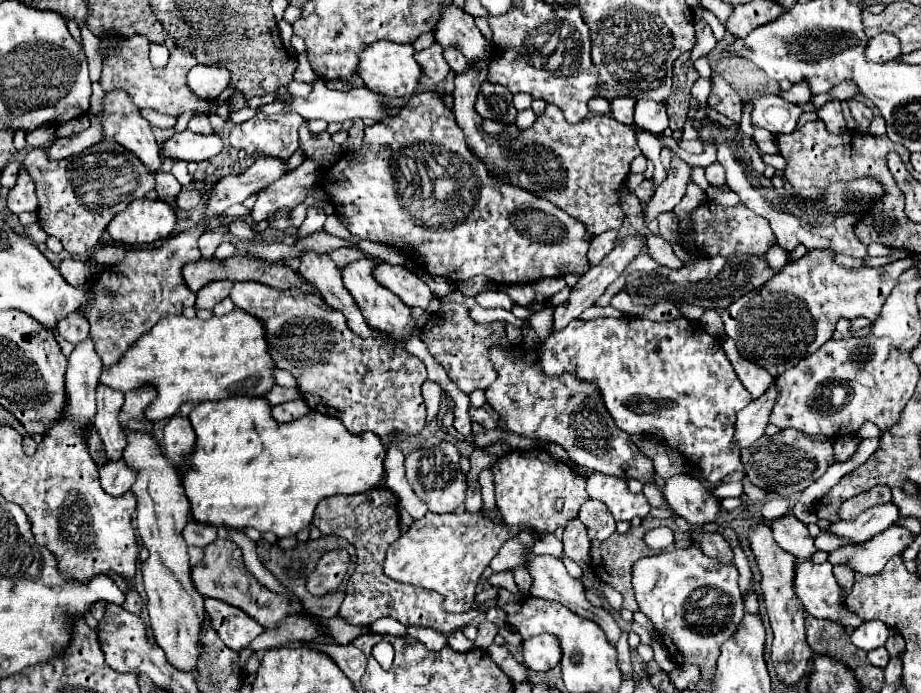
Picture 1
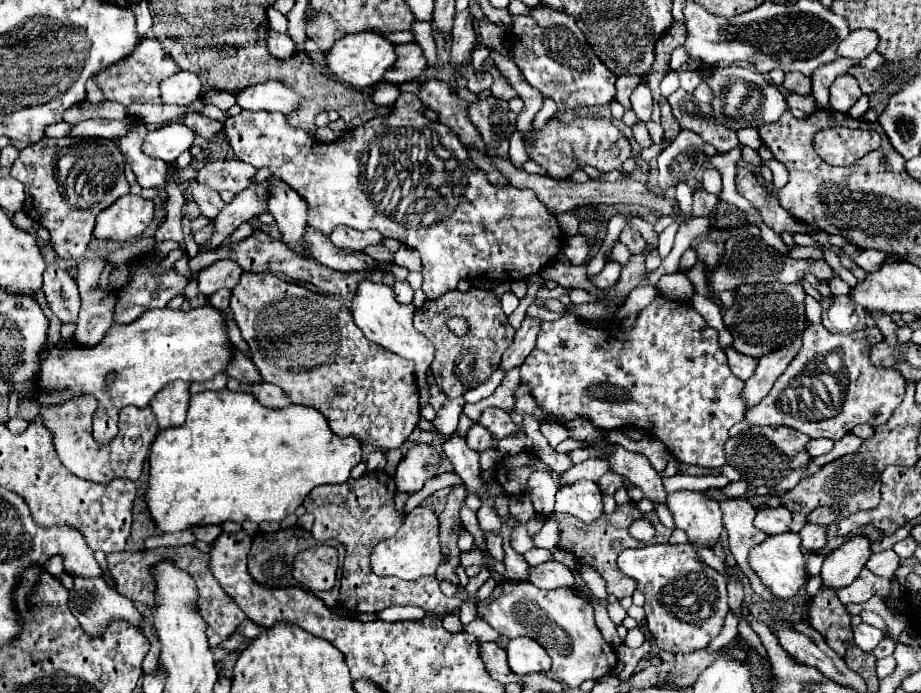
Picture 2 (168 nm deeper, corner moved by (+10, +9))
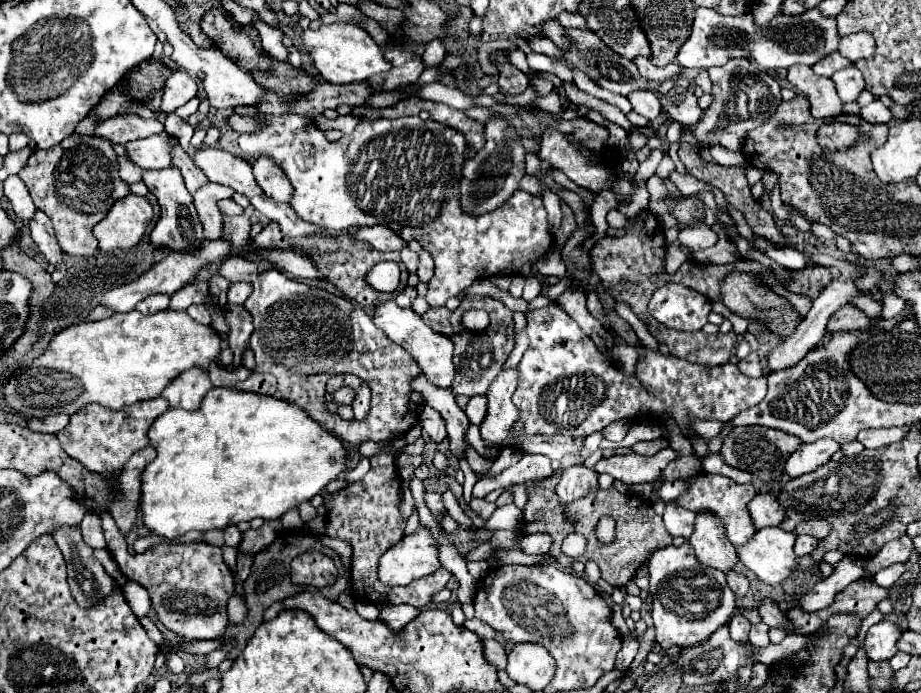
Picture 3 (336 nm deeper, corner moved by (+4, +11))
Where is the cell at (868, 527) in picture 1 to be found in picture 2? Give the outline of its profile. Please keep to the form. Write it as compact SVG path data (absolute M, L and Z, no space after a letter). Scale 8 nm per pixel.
M806 524L800 530L800 538L802 538L802 548L806 550L820 550L826 544L826 528L824 526L816 526L816 524Z

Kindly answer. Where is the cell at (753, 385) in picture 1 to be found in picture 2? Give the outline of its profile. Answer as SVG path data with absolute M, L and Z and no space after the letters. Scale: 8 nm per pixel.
M728 348L726 356L728 356L728 364L730 364L732 374L738 376L740 380L748 380L752 376L752 372L756 370L756 358L752 358L752 356L740 354L734 348Z

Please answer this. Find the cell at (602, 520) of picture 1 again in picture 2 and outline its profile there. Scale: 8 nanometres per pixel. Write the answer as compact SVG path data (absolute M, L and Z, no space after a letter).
M592 480L566 484L556 494L554 512L568 512L582 520L596 520L602 512L602 494Z

